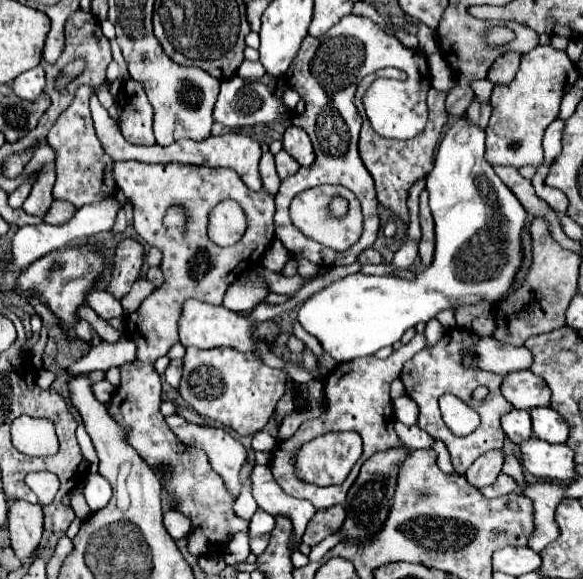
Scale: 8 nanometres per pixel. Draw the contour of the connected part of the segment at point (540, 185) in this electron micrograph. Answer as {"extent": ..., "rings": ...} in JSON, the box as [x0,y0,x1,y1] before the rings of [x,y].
{"extent":[531,163,567,213],"rings":[[[541,163],[541,165],[537,167],[535,177],[533,177],[531,183],[533,183],[537,195],[539,195],[543,201],[547,201],[551,209],[555,209],[557,213],[565,213],[565,209],[567,209],[567,197],[565,197],[563,193],[559,193],[557,189],[551,189],[551,187],[547,187],[547,185],[543,183],[543,177],[547,175],[547,171],[549,171],[549,165],[547,165],[547,163]]]}

